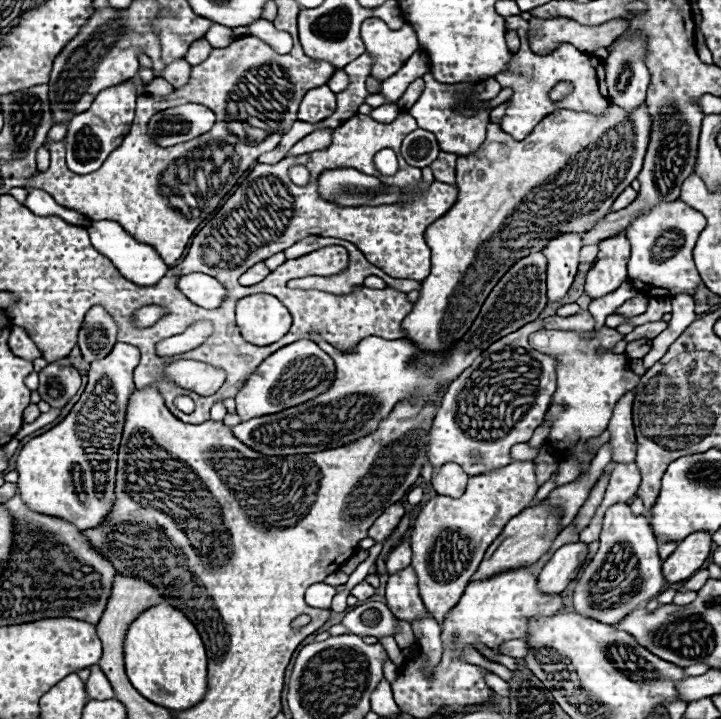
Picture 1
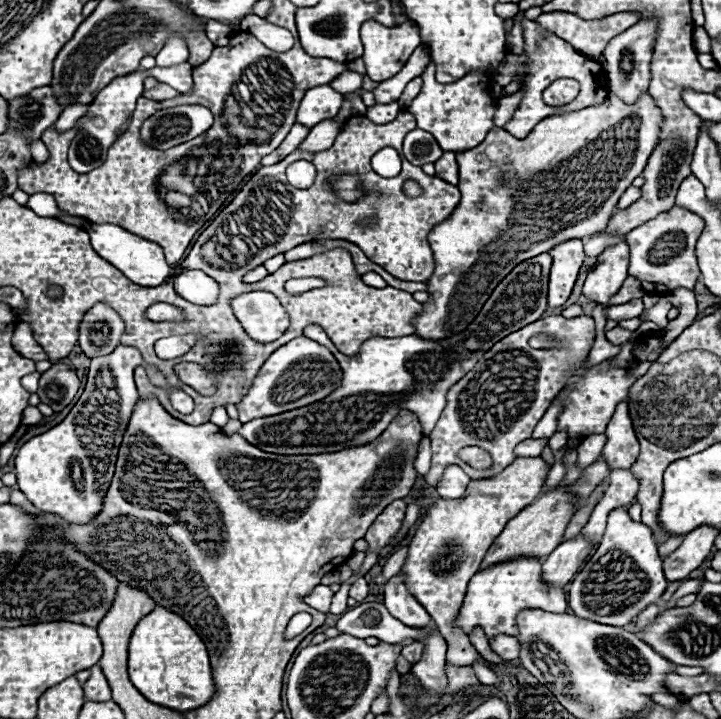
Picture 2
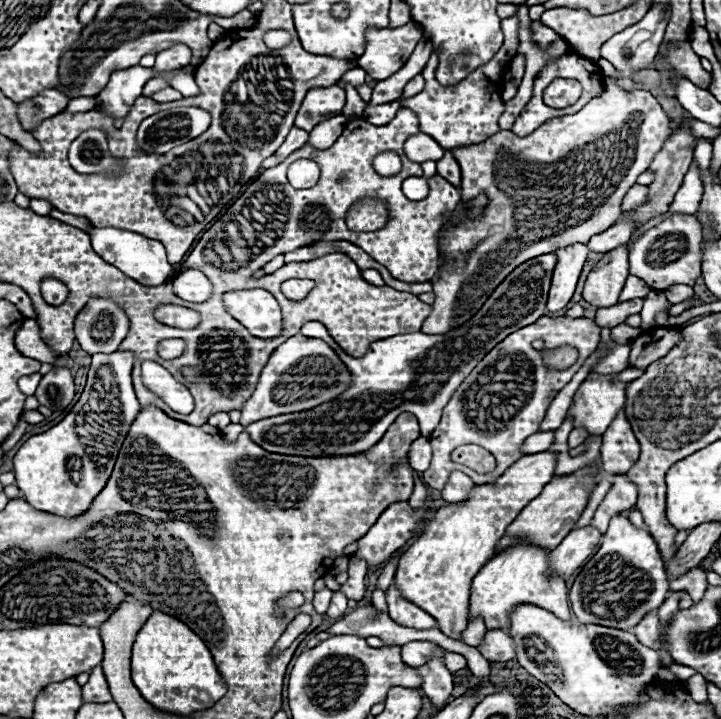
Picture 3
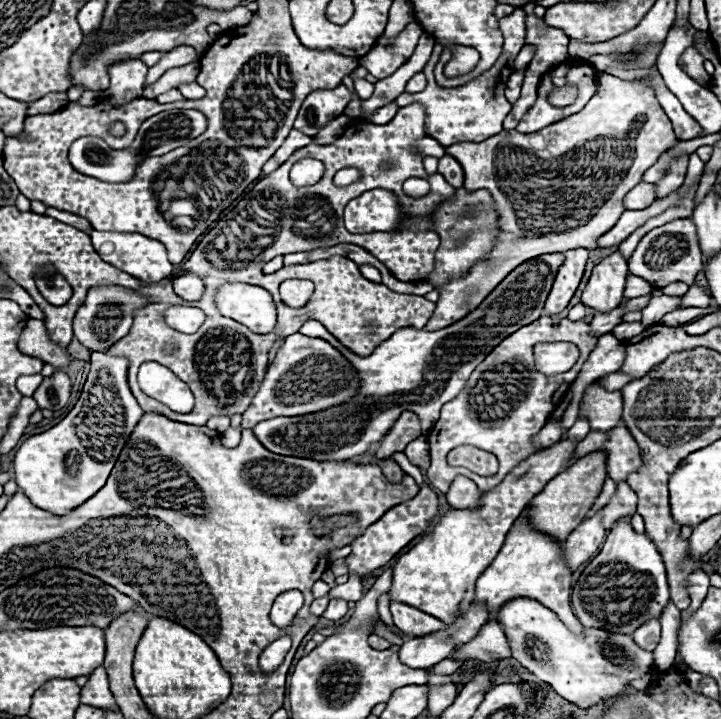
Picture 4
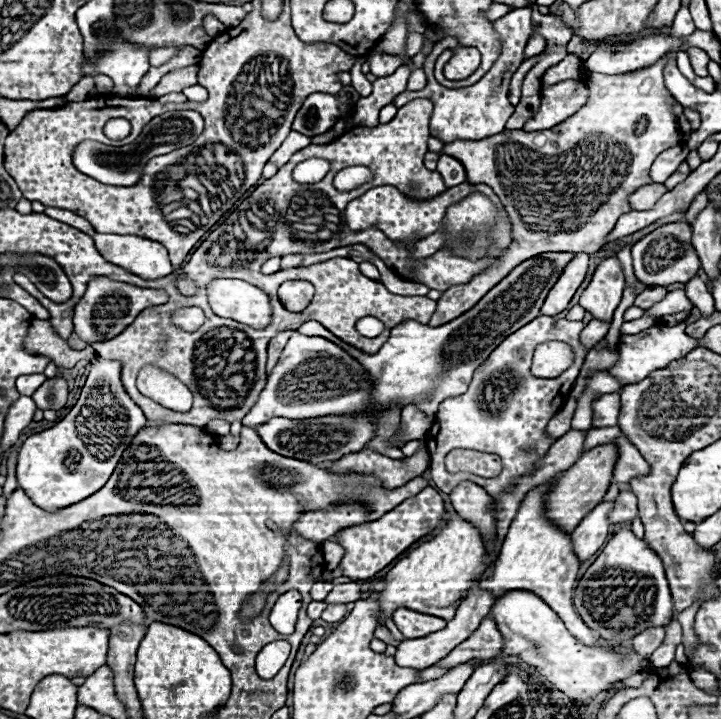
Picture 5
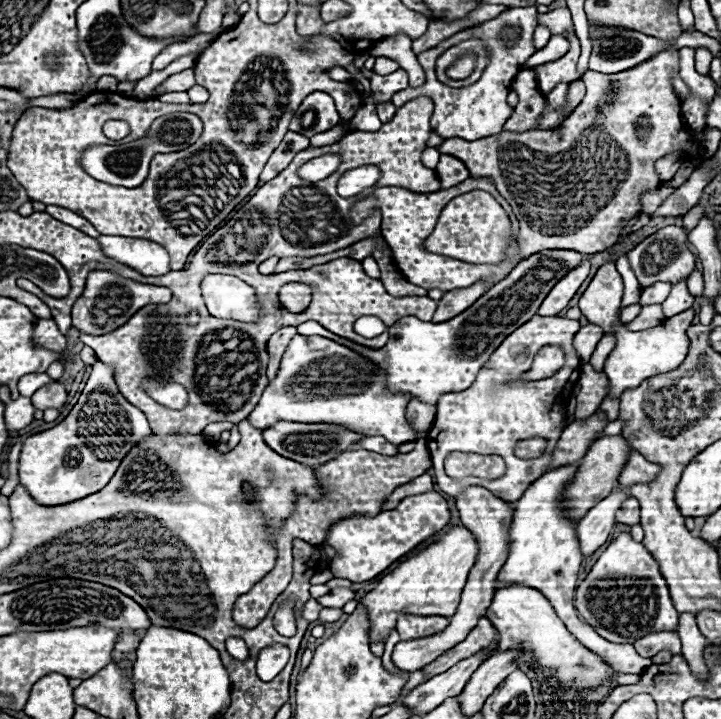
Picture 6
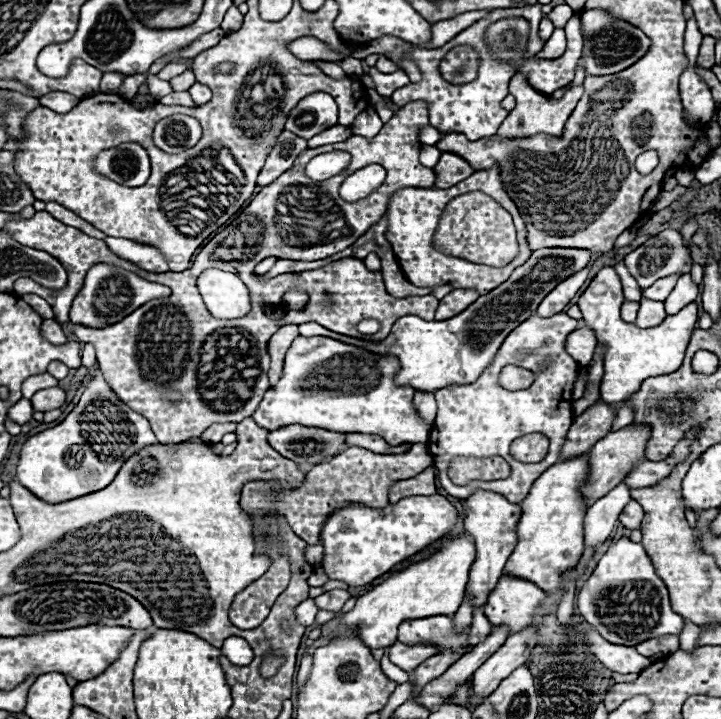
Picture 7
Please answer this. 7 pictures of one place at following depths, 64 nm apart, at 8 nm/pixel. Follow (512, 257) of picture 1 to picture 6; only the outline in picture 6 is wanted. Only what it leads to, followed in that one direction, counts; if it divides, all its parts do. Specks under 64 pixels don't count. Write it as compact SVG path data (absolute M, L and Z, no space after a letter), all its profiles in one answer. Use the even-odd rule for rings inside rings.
M668 48L642 62L636 68L614 76L584 74L586 96L576 110L562 122L562 128L554 130L532 130L532 132L500 132L482 140L444 140L438 150L440 154L458 156L470 170L472 178L488 176L494 180L498 192L510 202L514 214L520 220L518 244L522 256L536 254L540 250L576 250L582 254L596 254L614 246L620 238L624 224L642 212L640 196L660 186L660 178L654 170L654 160L664 158L672 152L680 152L680 158L694 158L700 144L692 132L686 130L680 118L680 100L672 88L672 76L680 70L680 56L676 48ZM622 150L630 160L630 168L622 172ZM482 282L472 284L470 288L456 288L454 292L446 292L444 298L438 302L438 310L432 320L442 322L458 316L460 312L470 308L470 304L474 304L474 300L478 300L478 296L482 296L484 292L486 292L486 286Z

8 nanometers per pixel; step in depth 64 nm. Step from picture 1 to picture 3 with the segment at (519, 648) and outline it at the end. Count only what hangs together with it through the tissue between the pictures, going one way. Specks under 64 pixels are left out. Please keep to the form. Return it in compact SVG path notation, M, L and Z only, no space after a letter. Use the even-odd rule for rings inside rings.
M488 630L482 644L478 646L478 652L488 662L506 662L514 658L514 642L504 630Z

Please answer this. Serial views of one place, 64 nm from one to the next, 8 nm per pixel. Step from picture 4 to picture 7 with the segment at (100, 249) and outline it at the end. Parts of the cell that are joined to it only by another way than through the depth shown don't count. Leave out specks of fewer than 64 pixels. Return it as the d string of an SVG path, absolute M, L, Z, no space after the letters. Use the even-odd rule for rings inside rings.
M108 236L104 242L108 244L108 248L110 248L116 256L134 262L134 264L138 264L140 268L144 268L144 270L148 270L148 272L162 274L162 272L168 270L168 264L166 264L164 256L160 254L160 250L156 250L156 248L152 248L152 246L138 244L138 242L126 240L126 238L114 238L114 236Z

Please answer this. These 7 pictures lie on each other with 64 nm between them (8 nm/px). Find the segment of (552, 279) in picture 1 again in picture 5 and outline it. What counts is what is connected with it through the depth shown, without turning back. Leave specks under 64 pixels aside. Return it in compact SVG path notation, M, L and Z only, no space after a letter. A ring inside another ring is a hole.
M584 252L576 254L574 260L570 262L570 268L566 268L562 272L562 276L558 278L558 282L554 284L554 288L550 290L548 298L544 300L542 306L542 314L546 316L556 316L558 312L566 310L570 298L574 296L574 292L578 290L578 286L582 284L584 276L588 272L588 256Z

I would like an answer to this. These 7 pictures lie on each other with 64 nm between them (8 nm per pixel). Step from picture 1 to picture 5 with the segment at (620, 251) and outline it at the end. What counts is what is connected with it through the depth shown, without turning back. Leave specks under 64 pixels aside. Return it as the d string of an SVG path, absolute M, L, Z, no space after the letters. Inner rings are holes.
M606 258L594 272L592 282L580 296L580 306L592 314L594 320L610 322L624 290L624 274L618 258Z

